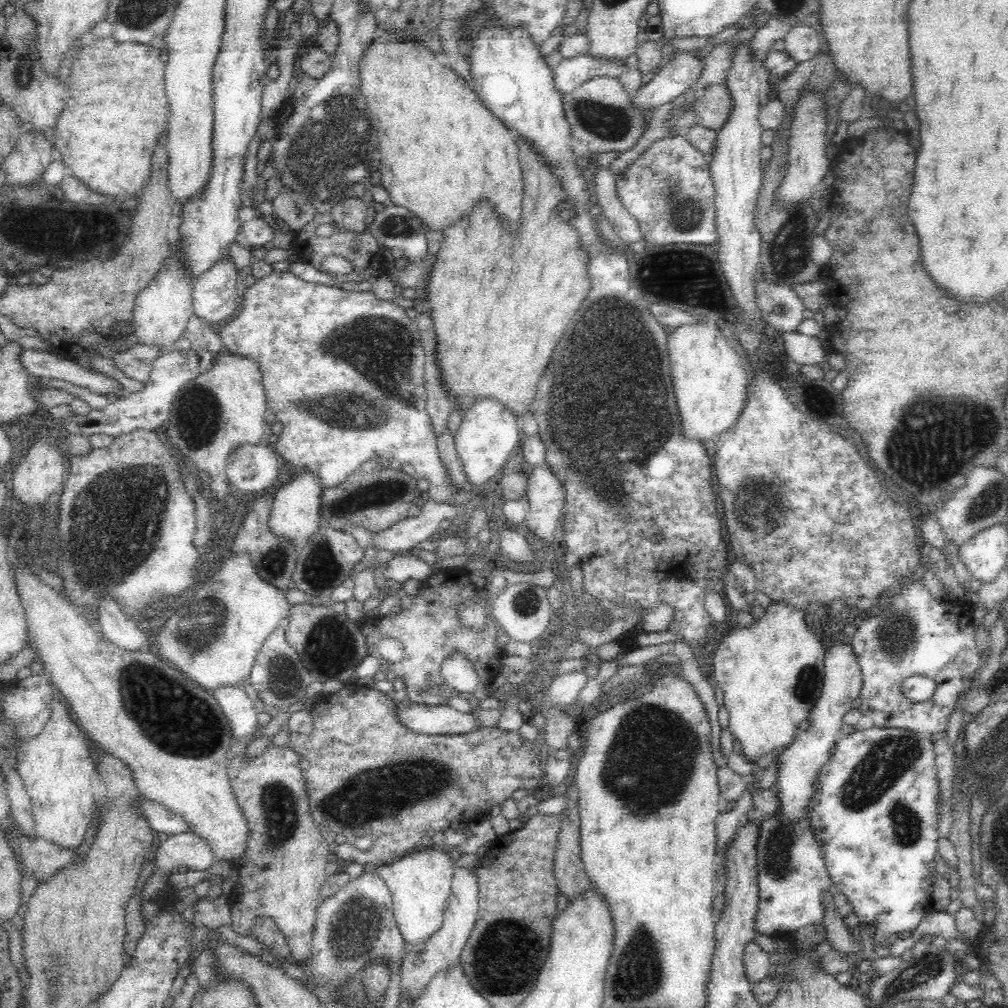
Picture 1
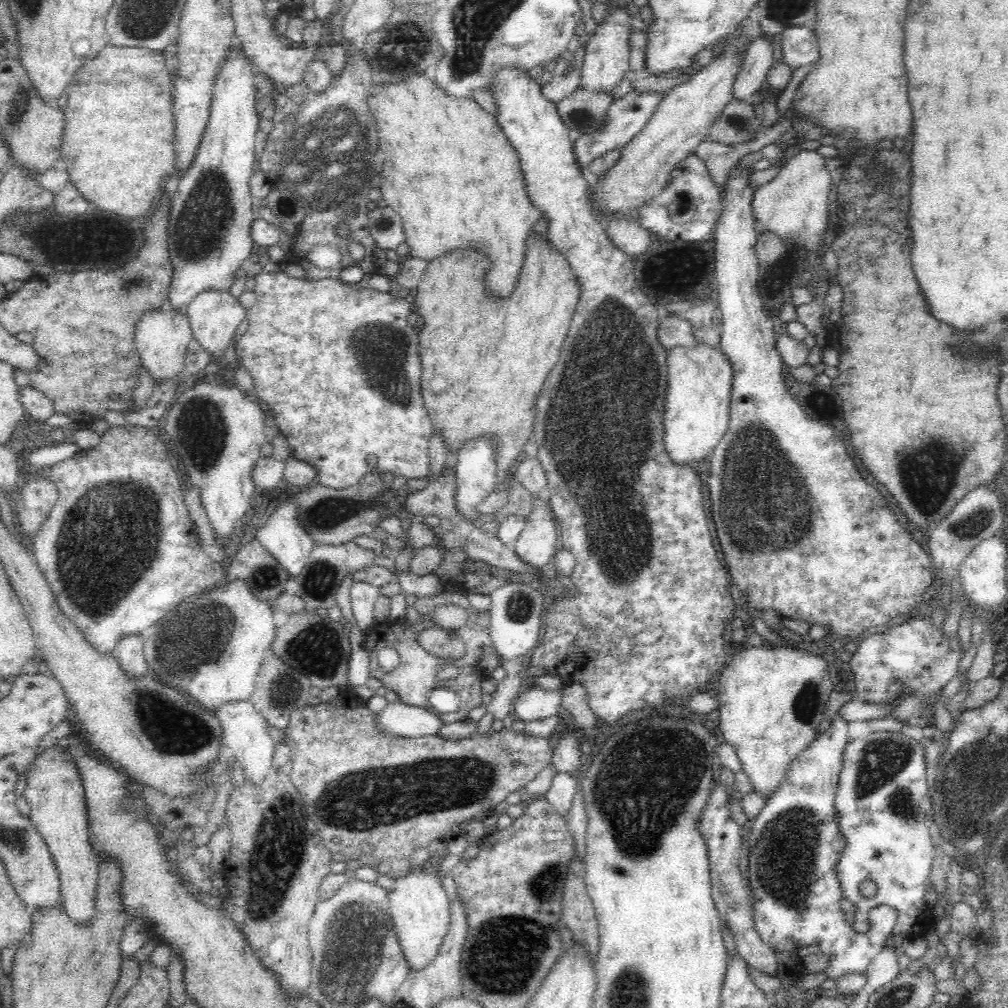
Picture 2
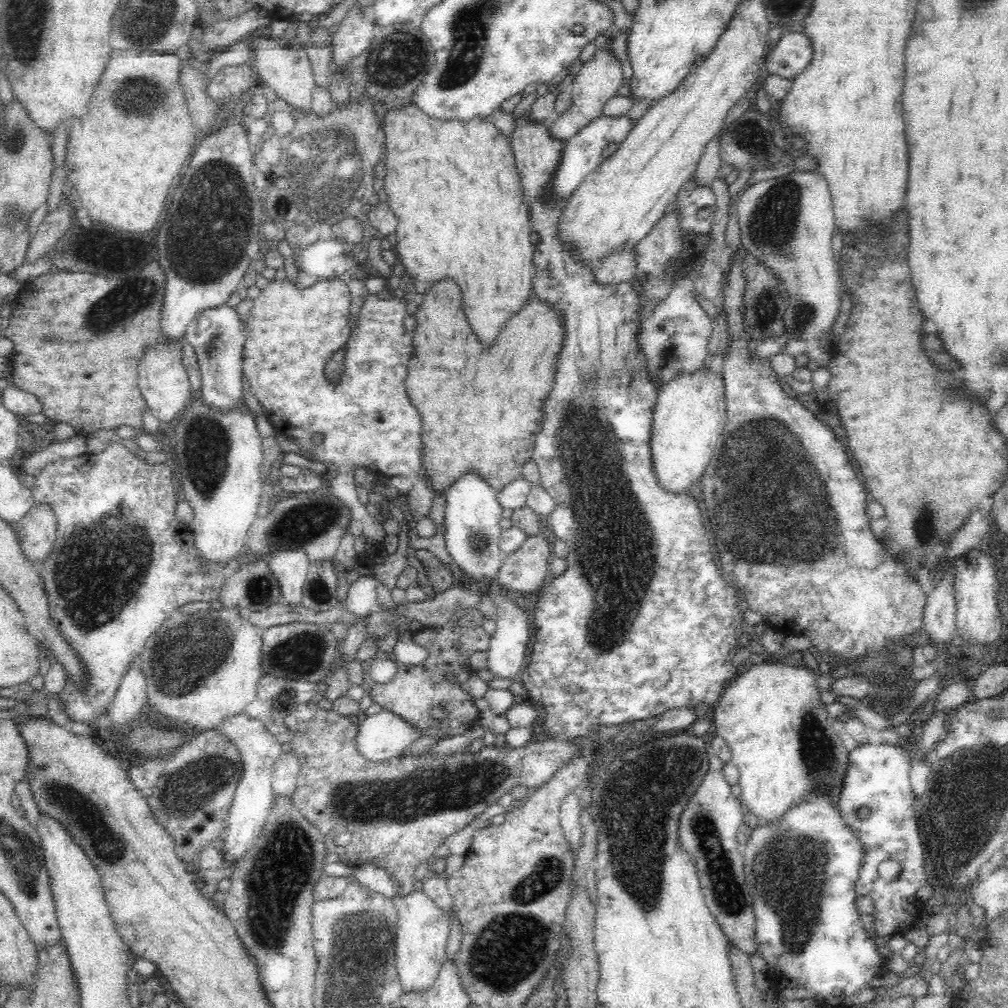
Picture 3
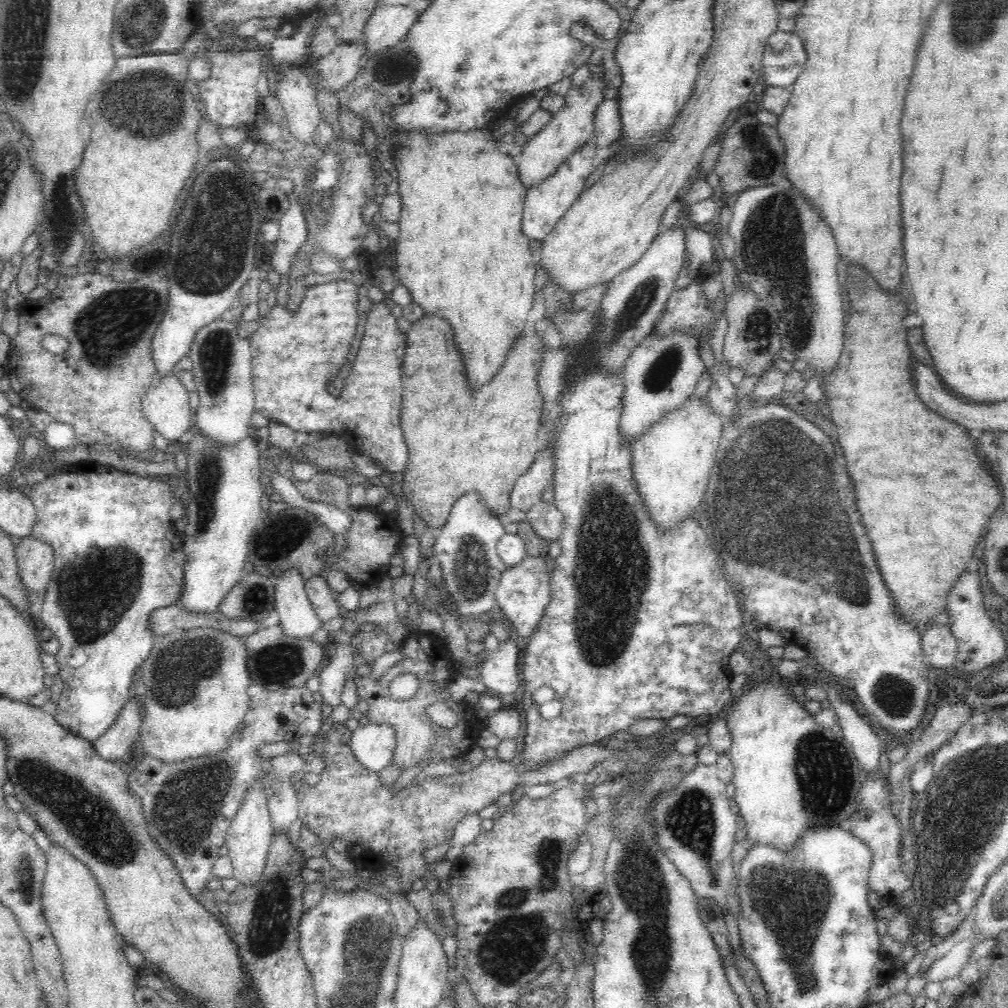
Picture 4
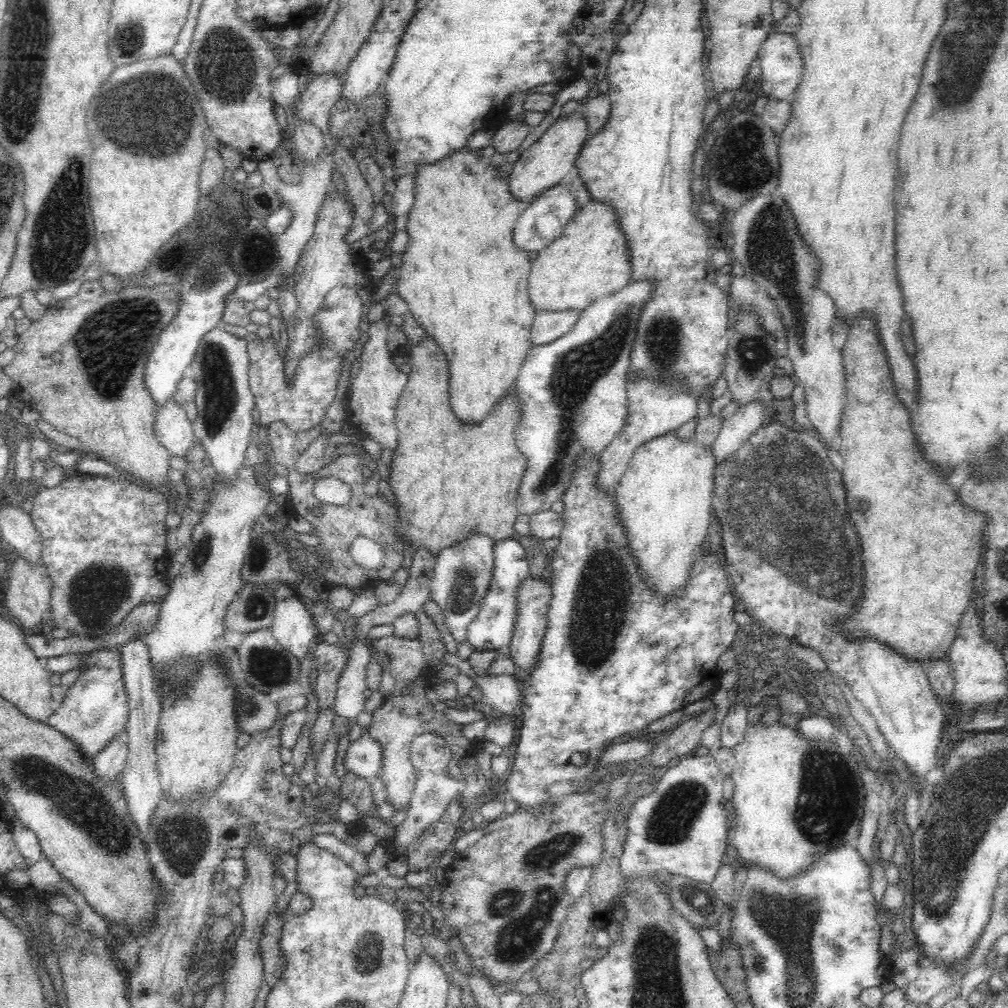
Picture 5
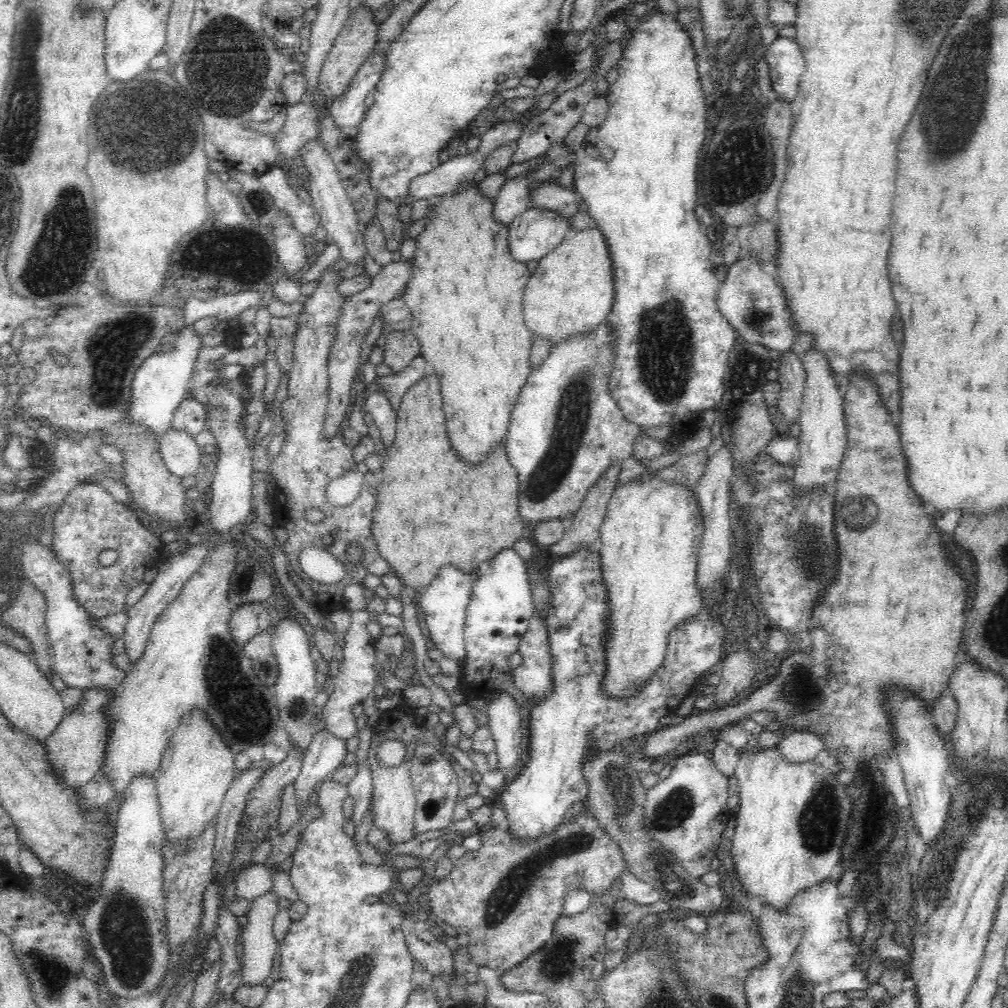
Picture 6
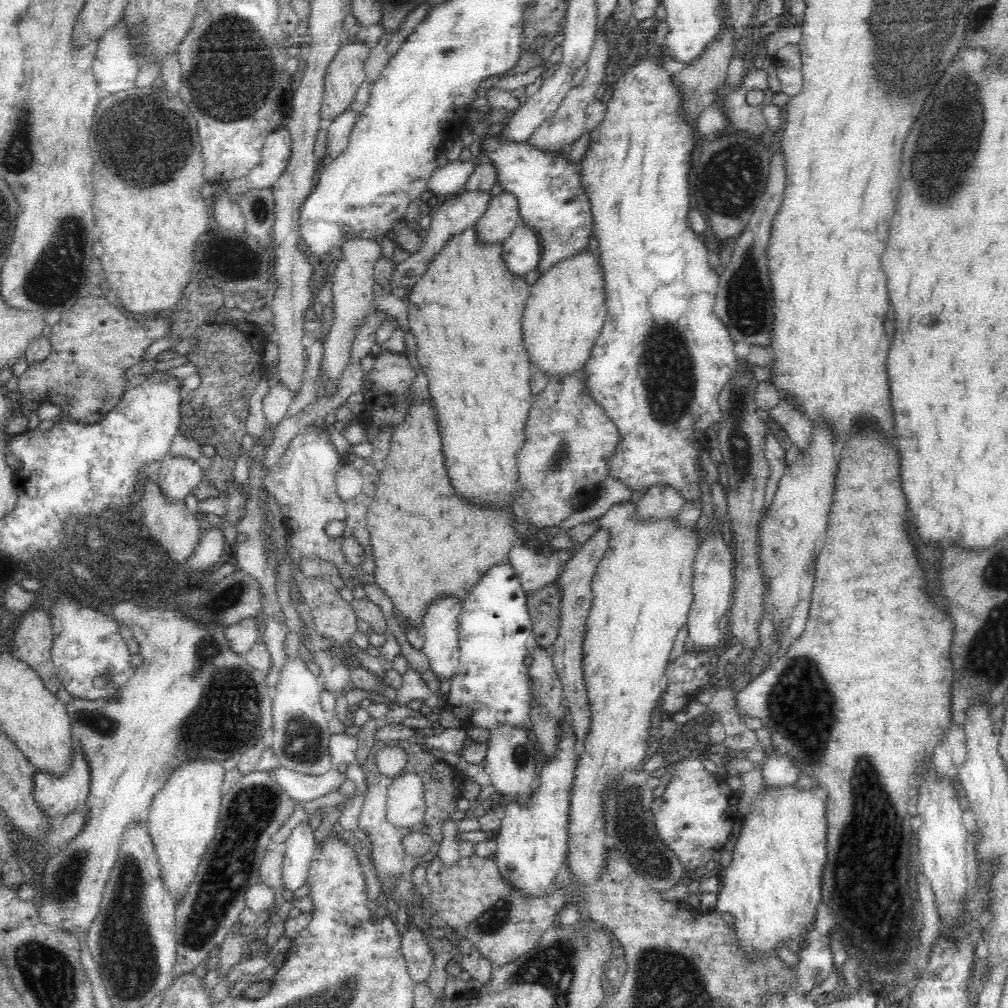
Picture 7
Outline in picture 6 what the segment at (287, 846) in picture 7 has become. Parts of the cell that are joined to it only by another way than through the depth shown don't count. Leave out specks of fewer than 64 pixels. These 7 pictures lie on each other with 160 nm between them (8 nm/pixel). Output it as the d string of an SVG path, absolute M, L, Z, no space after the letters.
M324 729L314 736L314 740L308 746L301 764L301 772L293 783L298 817L305 815L305 809L310 804L314 785L324 778L328 773L334 772L342 765L348 750L344 742L340 741L334 734Z

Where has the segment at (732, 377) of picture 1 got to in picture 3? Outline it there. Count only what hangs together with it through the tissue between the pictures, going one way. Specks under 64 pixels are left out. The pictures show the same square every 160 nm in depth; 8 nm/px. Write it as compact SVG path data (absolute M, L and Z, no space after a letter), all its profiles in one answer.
M700 367L692 374L678 375L658 392L652 412L652 428L648 445L652 456L652 473L662 489L670 494L688 493L688 488L700 480L715 452L715 446L727 422L727 404L725 403L725 384L723 375L713 369Z

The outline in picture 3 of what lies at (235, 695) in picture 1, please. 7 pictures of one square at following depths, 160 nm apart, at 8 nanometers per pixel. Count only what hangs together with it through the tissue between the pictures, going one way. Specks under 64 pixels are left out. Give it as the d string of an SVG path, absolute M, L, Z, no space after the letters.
M246 712L237 715L224 721L218 731L236 745L243 762L243 773L237 784L229 816L225 822L225 833L221 839L224 844L222 853L227 864L232 864L246 856L261 835L268 811L275 802L271 792L272 766L283 753L282 744L268 730L265 730L262 722L251 718Z

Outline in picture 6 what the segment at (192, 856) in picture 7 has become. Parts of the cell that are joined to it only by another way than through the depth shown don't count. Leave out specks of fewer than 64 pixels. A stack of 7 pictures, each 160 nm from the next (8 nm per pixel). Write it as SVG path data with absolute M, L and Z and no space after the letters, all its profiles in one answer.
M194 711L184 718L165 750L155 785L160 804L160 820L165 841L183 843L199 837L208 825L214 824L236 774L235 754L202 711Z

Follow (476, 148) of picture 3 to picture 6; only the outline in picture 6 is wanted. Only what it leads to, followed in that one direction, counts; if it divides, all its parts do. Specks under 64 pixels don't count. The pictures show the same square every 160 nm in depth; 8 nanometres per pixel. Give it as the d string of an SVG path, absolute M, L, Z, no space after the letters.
M474 180L464 184L464 186L460 186L454 193L432 200L432 203L438 203L438 206L434 208L432 222L418 235L416 254L411 259L412 278L406 283L405 289L400 294L400 298L404 299L404 302L409 306L412 318L411 331L414 338L420 343L421 355L426 359L429 369L436 373L436 377L438 377L450 444L454 446L456 454L464 462L474 462L474 464L482 462L486 456L490 458L490 454L494 452L494 449L505 444L512 409L517 404L522 386L526 384L526 380L529 377L528 374L530 374L530 368L528 368L530 360L528 358L530 358L532 334L528 332L524 321L523 296L531 274L526 267L526 263L516 262L512 259L508 243L509 226L501 226L493 220L493 202L494 199L489 200L488 197L484 197L480 193L479 185Z

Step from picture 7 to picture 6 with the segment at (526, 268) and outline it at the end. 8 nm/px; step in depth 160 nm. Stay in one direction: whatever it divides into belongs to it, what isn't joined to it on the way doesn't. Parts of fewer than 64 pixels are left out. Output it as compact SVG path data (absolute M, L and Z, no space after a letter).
M529 208L509 225L509 252L516 262L540 261L557 248L572 230L560 214Z

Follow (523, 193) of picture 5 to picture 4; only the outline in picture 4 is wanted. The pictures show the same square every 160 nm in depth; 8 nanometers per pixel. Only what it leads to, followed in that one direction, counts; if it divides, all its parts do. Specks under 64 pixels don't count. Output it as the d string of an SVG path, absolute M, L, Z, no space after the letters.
M590 78L578 88L571 88L565 96L563 107L555 112L550 122L539 130L532 138L528 138L517 159L517 169L520 183L528 190L532 186L540 185L546 178L556 174L559 166L575 153L581 146L593 141L594 110L604 100L602 88L607 82L604 79Z

